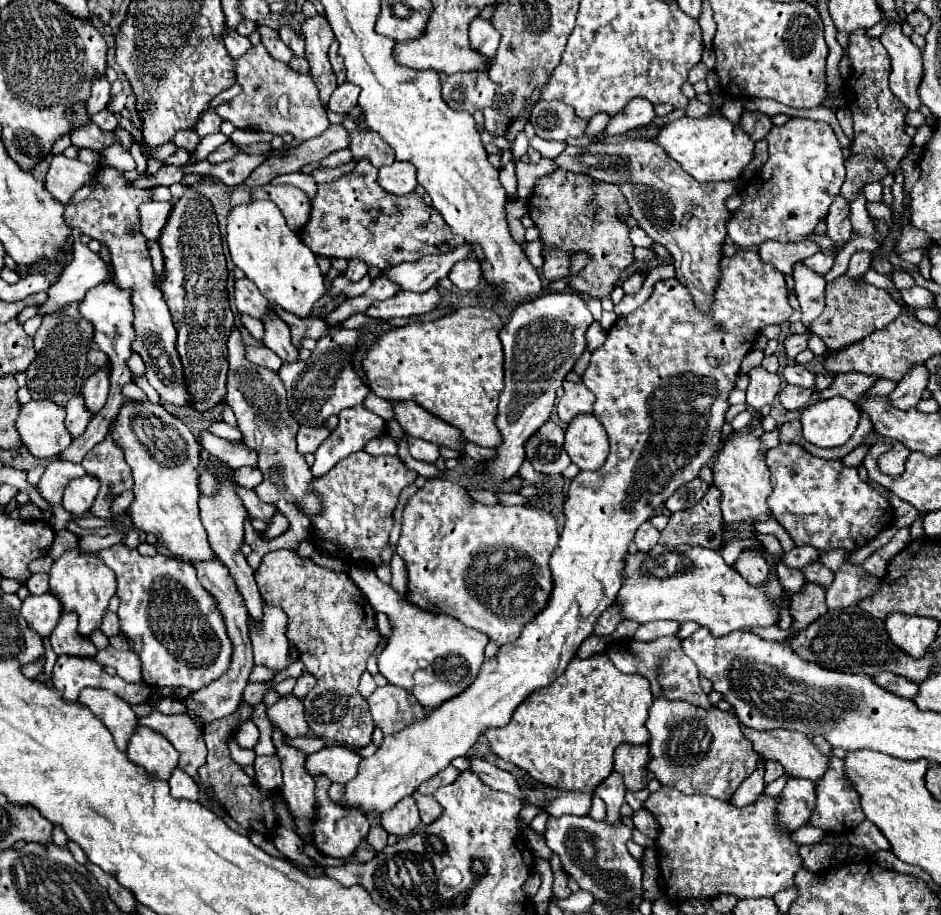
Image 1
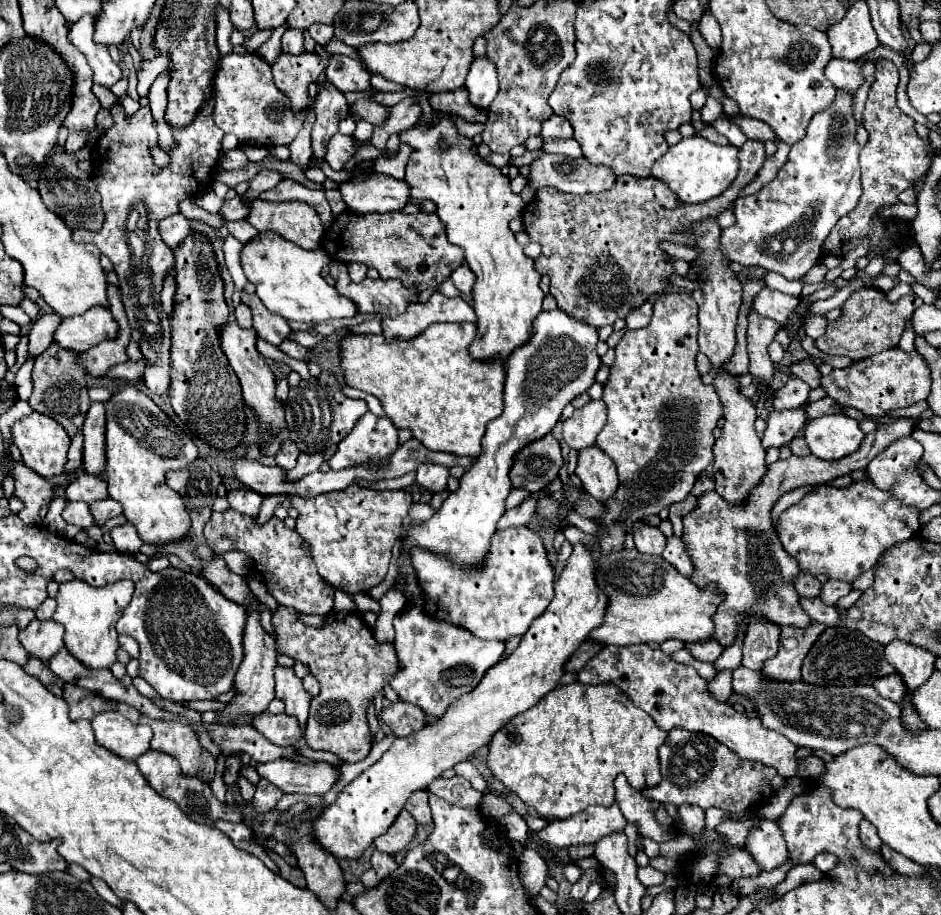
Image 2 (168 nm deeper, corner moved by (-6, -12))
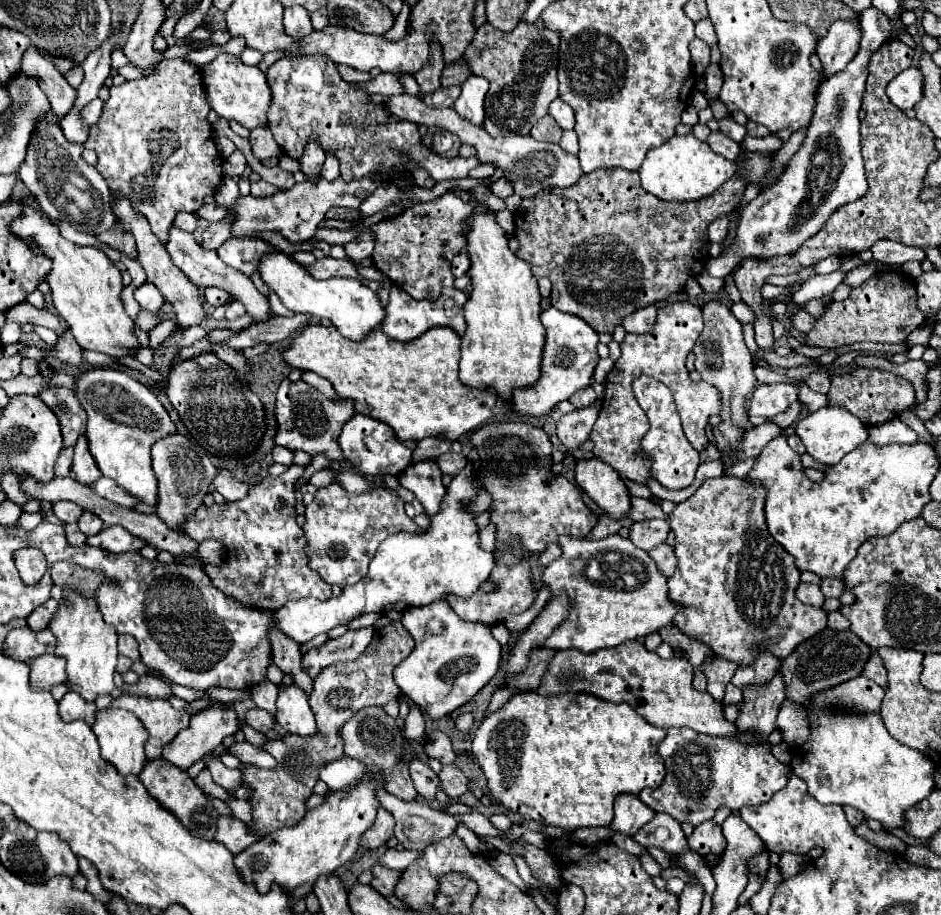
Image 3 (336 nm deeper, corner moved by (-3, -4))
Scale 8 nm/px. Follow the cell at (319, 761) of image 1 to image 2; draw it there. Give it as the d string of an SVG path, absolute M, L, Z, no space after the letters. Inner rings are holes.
M278 759L270 763L258 763L256 771L260 777L276 785L284 793L300 793L300 795L326 795L332 785L338 781L340 773L330 763L314 763L300 765L288 759Z

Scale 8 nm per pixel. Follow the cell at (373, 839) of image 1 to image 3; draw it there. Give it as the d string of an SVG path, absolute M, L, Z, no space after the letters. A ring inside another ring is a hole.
M375 863L375 865L371 867L371 871L373 871L373 881L371 881L371 885L373 885L381 895L391 897L391 895L393 895L393 889L395 889L395 883L397 883L397 879L399 879L401 873L395 871L395 869L389 869L389 867L381 865L381 863Z

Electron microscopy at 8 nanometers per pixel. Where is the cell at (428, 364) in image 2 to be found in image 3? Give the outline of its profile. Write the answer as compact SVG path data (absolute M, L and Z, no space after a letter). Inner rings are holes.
M309 325L283 357L297 369L313 371L329 379L337 397L353 399L357 413L387 423L399 439L421 441L425 437L443 437L453 443L487 423L497 403L497 393L491 387L475 389L461 383L457 375L461 359L459 341L457 331L431 327L425 335L409 343L395 341L379 329L373 331L369 339L353 343L353 339L341 337L333 325Z

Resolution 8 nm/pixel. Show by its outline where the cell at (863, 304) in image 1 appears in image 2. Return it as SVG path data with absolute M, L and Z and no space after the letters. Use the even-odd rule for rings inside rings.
M860 289L842 305L842 315L836 321L828 323L826 333L820 339L816 339L816 347L826 355L846 355L854 361L892 349L898 345L906 329L906 323L912 319L914 309L918 309L920 305L922 299L916 295L906 295L896 303L890 303L886 299L886 293L880 289Z

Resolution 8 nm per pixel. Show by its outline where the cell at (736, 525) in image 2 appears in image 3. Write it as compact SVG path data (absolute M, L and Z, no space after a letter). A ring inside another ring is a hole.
M717 477L707 479L687 501L675 505L669 515L669 525L675 531L675 555L679 567L669 579L669 597L681 603L685 609L675 615L675 625L711 645L715 655L741 663L751 663L755 649L767 647L775 657L785 659L799 643L827 627L827 615L823 609L809 607L795 597L799 585L799 569L793 557L769 535L765 523L765 497L767 487L747 477Z

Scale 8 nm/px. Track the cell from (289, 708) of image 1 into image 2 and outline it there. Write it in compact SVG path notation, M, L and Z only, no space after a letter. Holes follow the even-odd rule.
M260 713L256 719L252 719L252 727L278 747L292 747L304 735L300 727L296 727L296 719L284 713Z

